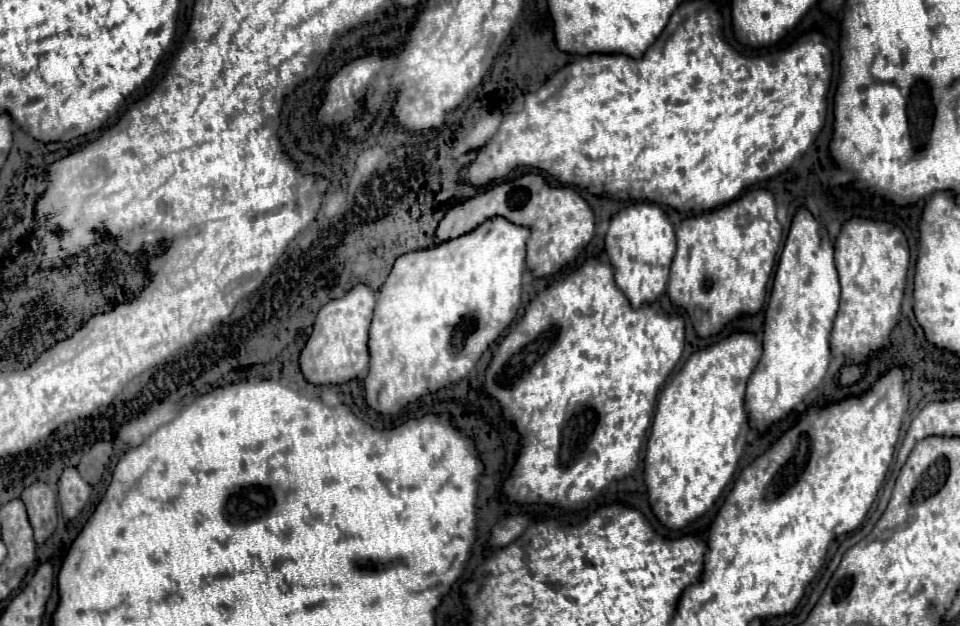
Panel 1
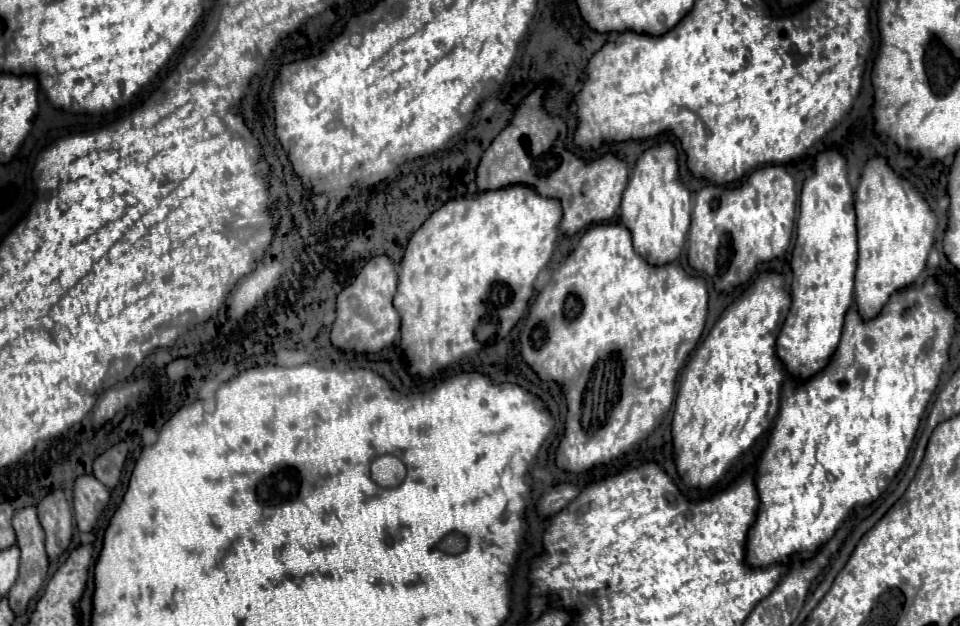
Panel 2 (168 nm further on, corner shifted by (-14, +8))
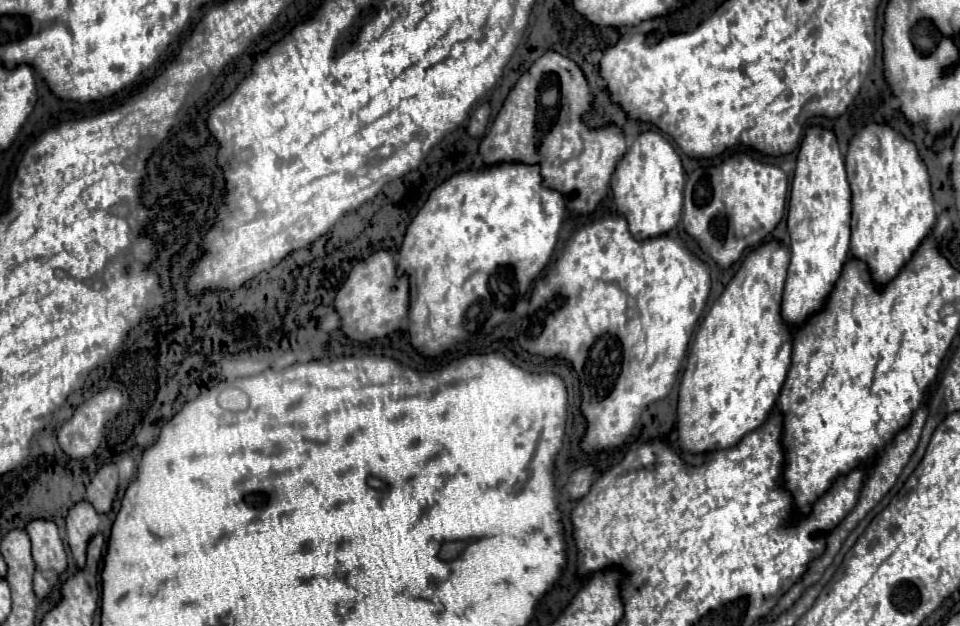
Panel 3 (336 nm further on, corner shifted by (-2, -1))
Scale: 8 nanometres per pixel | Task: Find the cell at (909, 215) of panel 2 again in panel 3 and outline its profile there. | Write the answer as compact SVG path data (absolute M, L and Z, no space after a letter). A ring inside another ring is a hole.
M878 123L866 125L850 141L846 173L852 189L850 257L864 261L872 281L882 289L912 259L912 253L926 241L936 223L928 173L916 145Z

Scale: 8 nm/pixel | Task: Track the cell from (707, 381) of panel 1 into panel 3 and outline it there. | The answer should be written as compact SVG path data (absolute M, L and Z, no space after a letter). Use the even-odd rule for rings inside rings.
M764 243L754 249L740 265L734 279L728 283L724 293L712 305L710 313L704 317L694 345L688 355L688 365L682 373L678 389L678 443L686 453L712 453L716 449L728 449L738 445L740 439L758 429L768 413L772 413L778 399L780 387L786 379L790 367L792 333L780 317L780 303L786 279L790 251L778 243Z

